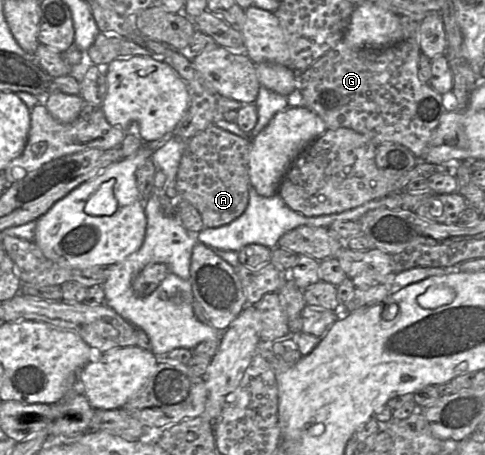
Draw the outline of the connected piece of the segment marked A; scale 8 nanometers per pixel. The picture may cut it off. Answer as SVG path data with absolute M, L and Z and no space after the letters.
M214 124L187 142L176 178L180 199L189 201L200 213L205 228L227 225L240 217L248 205L250 140Z

